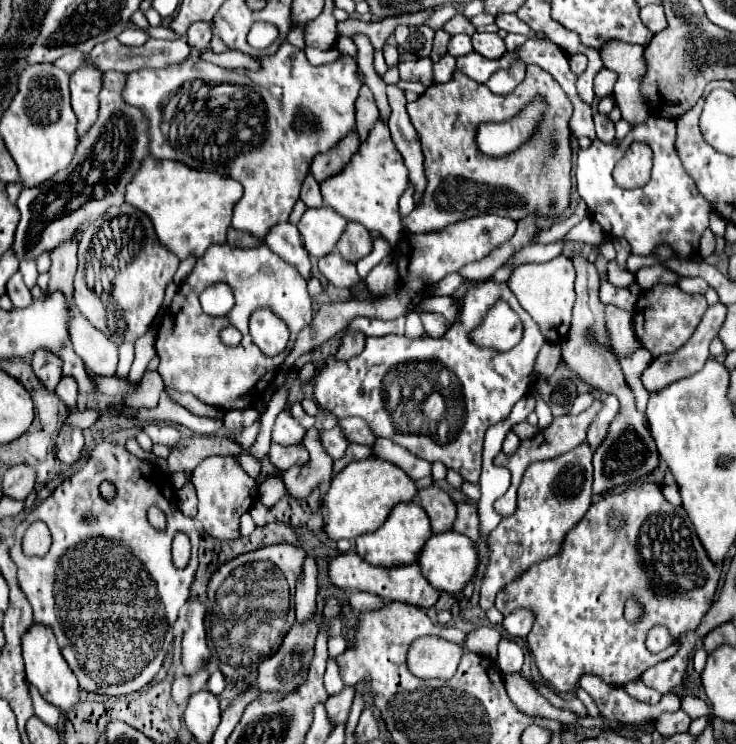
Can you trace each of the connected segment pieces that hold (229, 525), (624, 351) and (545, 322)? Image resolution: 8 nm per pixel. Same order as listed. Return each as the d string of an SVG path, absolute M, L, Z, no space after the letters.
M233 455L227 457L209 457L207 461L199 463L197 469L191 473L191 481L197 489L197 497L199 497L199 513L197 513L197 521L201 523L203 531L213 537L213 539L221 539L221 541L233 541L239 539L239 517L249 511L253 507L253 503L257 501L257 487L259 483L255 479L251 479L243 467L239 465L239 461Z
M607 305L605 327L607 327L607 333L609 333L609 351L619 361L625 359L625 357L631 357L637 349L641 349L641 343L635 335L631 311L619 309L615 305Z
M563 255L547 263L523 265L515 269L507 281L509 289L515 293L521 307L529 311L529 315L535 319L535 323L539 325L541 333L545 335L549 343L561 343L571 329L571 315L573 315L573 305L575 305L573 283L575 283L575 267Z

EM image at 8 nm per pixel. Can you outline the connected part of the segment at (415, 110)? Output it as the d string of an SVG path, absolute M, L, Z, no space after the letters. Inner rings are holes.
M527 65L525 79L507 95L497 95L489 91L485 85L475 83L473 79L467 79L467 75L459 75L459 71L453 73L451 81L441 85L429 85L427 91L415 101L407 103L409 117L413 127L417 129L421 137L421 147L425 155L425 169L427 169L427 191L423 195L423 203L419 203L409 217L405 217L401 223L405 231L409 233L429 233L429 231L441 231L443 227L457 223L461 219L469 219L475 215L503 215L515 221L521 221L529 215L539 217L559 217L567 211L569 199L571 199L571 101L567 95L563 95L563 89L547 71L535 65ZM541 97L547 103L547 115L543 115L543 123L539 123L539 129L535 129L535 135L523 145L515 149L515 153L503 155L503 157L489 157L479 151L477 147L477 127L481 123L501 123L513 119L531 99Z

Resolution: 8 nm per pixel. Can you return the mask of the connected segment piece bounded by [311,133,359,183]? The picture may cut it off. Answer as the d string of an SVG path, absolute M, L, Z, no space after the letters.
M357 133L347 135L337 147L333 147L329 153L321 153L313 159L311 165L311 175L315 177L317 183L323 183L331 175L337 175L343 171L343 167L349 163L351 155L359 149L359 137Z

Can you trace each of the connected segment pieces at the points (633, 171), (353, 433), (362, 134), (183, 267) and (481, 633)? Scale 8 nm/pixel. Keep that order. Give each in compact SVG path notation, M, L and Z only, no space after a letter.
M635 145L633 165L617 165L615 181L625 189L643 187L651 173L651 157L653 153L647 149L647 145Z
M359 417L339 419L337 425L339 425L339 429L343 431L343 435L349 443L361 443L361 445L375 443L375 435L367 427L367 423L363 423L363 419L359 419Z
M367 85L361 87L359 91L359 99L357 99L357 131L359 133L360 142L366 140L371 129L371 123L379 117L373 93Z
M189 257L187 261L181 261L181 265L179 265L179 271L175 273L175 283L177 283L177 285L179 285L179 283L181 283L181 281L183 281L183 279L185 279L185 277L187 277L191 271L193 271L193 267L195 267L195 261L197 261L195 257Z
M477 627L475 631L471 631L467 635L467 641L465 641L465 647L473 653L479 653L479 655L487 655L491 659L497 657L497 645L501 641L501 635L495 627Z

